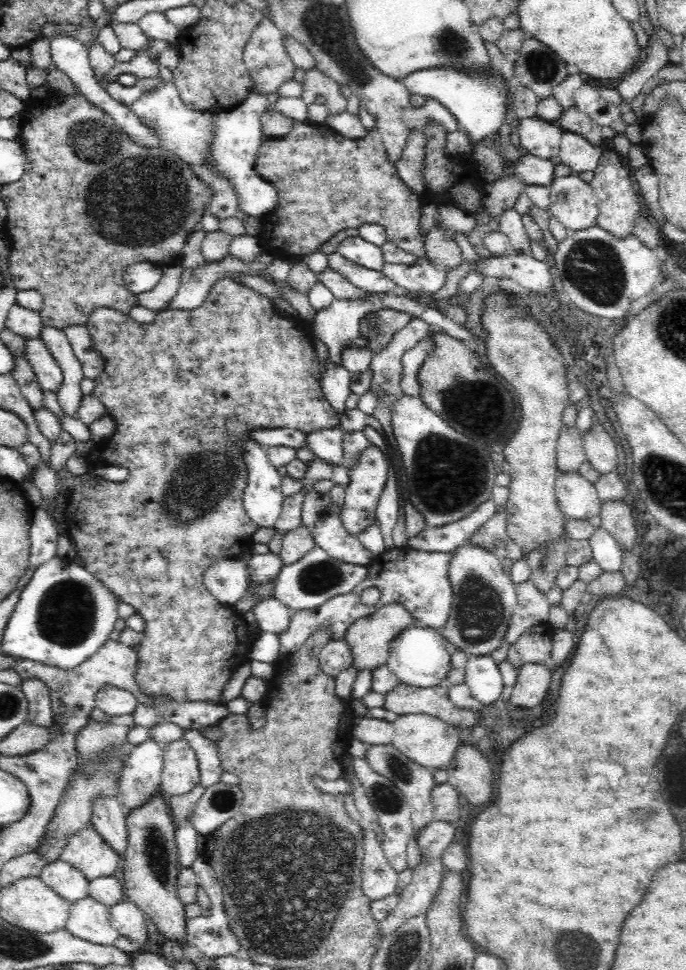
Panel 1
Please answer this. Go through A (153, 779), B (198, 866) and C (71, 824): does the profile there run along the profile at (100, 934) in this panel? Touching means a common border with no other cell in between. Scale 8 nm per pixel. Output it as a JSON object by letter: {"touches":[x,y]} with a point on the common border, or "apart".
{"A":"apart","B":"apart","C":"apart"}

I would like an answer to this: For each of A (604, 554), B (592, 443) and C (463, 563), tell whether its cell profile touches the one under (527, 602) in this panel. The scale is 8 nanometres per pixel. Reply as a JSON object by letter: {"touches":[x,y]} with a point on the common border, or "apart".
{"A":"apart","B":"apart","C":{"touches":[511,612]}}

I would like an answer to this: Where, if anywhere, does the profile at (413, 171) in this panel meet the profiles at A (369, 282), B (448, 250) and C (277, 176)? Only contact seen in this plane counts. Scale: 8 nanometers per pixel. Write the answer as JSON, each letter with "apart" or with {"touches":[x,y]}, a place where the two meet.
{"A":"apart","B":"apart","C":{"touches":[403,182]}}

